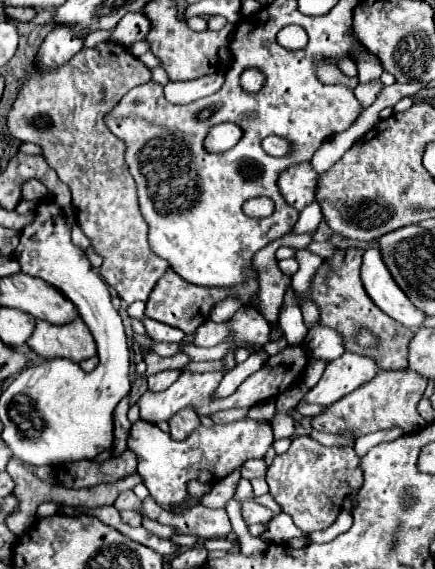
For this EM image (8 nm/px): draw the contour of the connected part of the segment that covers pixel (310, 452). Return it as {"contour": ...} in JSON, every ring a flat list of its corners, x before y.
{"contour":[[295,437,289,451,273,459,265,481,269,495,279,503,283,513,291,515,297,527,303,527,306,533,323,531,335,523,345,497,361,487,361,457,353,445,325,447,311,437]]}

